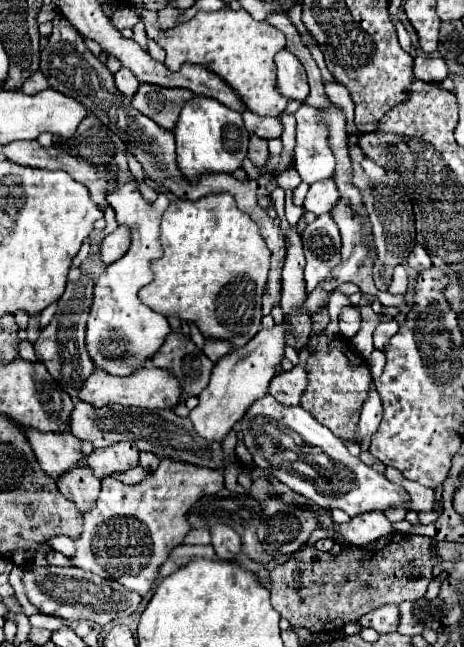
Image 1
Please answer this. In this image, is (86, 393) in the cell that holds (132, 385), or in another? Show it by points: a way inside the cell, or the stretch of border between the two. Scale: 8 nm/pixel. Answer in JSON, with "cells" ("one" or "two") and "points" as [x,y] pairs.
{"cells":"one","points":[[88,395]]}

